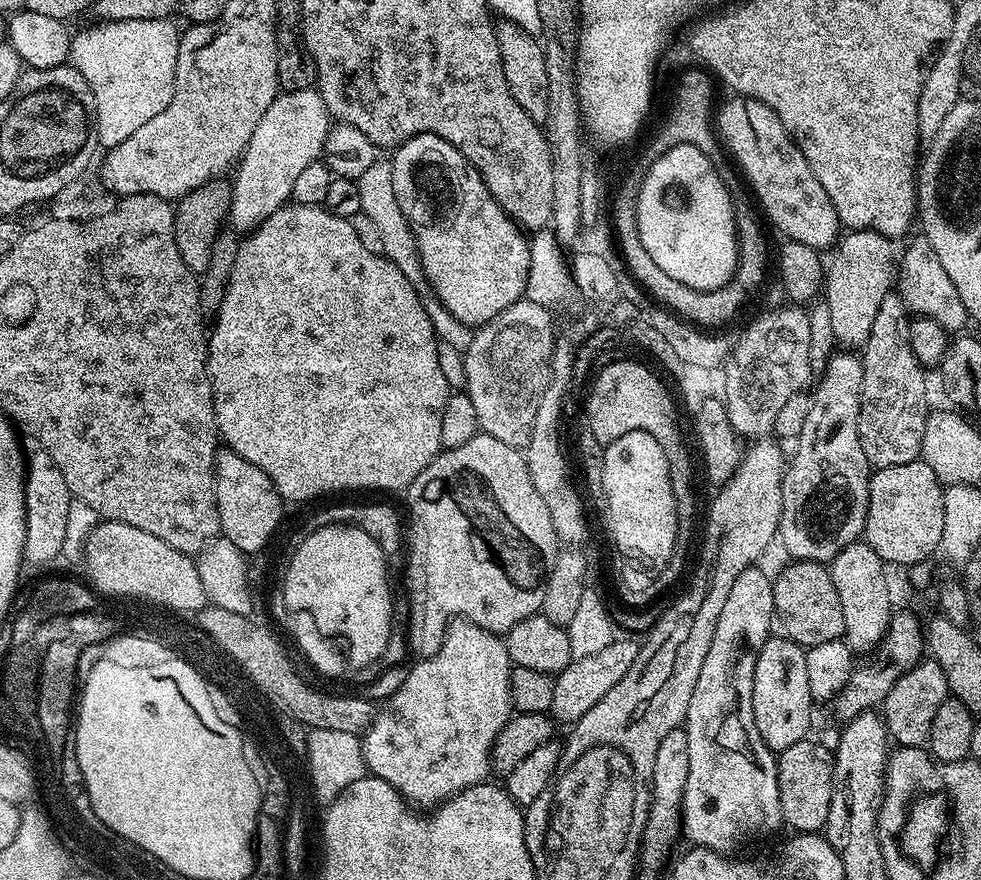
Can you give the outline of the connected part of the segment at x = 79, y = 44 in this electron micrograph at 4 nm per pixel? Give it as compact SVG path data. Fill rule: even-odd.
M126 19L101 21L73 35L70 48L71 65L79 70L94 94L96 133L105 149L120 145L144 123L160 114L173 97L177 72L178 46L181 33L171 19Z

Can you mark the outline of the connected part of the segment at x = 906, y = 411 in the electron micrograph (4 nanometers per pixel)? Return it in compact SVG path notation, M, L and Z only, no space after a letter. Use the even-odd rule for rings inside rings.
M889 294L862 345L860 365L864 373L858 438L862 442L862 454L866 454L873 469L921 459L922 434L926 434L930 411L928 380L924 377L925 365L920 364L914 350L910 350L909 319L910 313L899 295Z

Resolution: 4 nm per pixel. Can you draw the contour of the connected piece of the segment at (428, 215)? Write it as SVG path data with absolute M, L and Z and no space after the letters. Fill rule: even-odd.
M429 132L418 134L391 153L394 198L406 214L406 222L416 235L418 255L424 267L424 278L432 295L438 297L442 306L469 326L488 324L502 310L518 302L528 289L530 270L530 240L525 229L511 220L498 206L494 194L482 182L478 170L450 142Z

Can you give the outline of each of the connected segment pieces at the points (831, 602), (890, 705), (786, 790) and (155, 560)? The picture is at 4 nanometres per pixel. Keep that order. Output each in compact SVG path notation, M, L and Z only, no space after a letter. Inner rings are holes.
M792 560L781 570L775 573L772 589L774 590L775 619L782 627L783 635L789 640L807 650L819 646L821 642L834 642L844 634L844 619L842 618L842 601L838 598L838 590L834 590L831 571L825 565L809 560Z
M921 658L915 666L906 670L906 674L902 674L893 682L890 694L886 694L882 705L882 719L889 737L901 748L924 748L930 738L934 714L938 714L938 706L942 706L942 702L949 699L949 696L942 666L934 659Z
M805 738L794 742L785 752L779 753L778 766L778 798L782 802L784 824L792 827L797 833L819 833L826 822L826 814L830 810L830 794L834 782L833 749L819 744L813 738Z
M101 519L84 543L82 561L88 567L87 579L97 593L108 596L133 596L136 600L149 600L176 612L200 612L209 603L197 561L189 553L166 546L162 538L126 526L126 522Z

